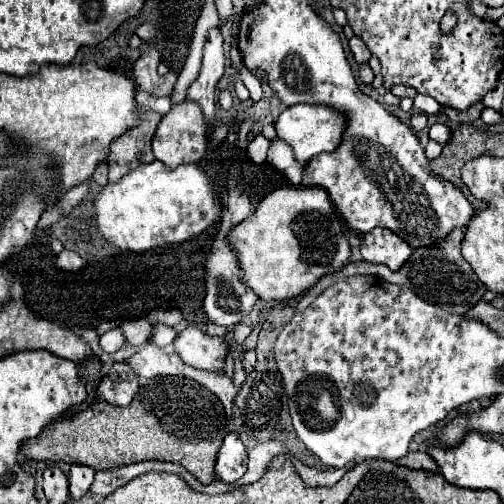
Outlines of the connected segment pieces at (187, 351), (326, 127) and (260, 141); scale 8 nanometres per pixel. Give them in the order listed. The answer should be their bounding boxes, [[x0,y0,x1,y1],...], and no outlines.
[[174,328,230,374],[276,104,348,162],[250,136,270,164]]

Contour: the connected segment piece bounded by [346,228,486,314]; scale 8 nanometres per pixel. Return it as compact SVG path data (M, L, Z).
M454 228L454 232L450 232L450 236L434 242L438 246L426 246L426 248L414 250L410 260L398 272L392 272L386 266L350 262L346 266L346 274L376 274L392 284L408 286L416 296L420 296L422 300L426 300L430 304L444 308L446 312L466 314L476 302L482 300L482 296L486 294L486 286L474 276L474 270L470 268L470 264L466 264L462 252L460 252L462 238L464 238L464 228Z

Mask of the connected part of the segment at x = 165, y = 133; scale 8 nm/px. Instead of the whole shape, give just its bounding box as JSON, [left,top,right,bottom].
[152,100,206,170]

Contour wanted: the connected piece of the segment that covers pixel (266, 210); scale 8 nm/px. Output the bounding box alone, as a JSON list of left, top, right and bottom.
[230,186,350,302]

